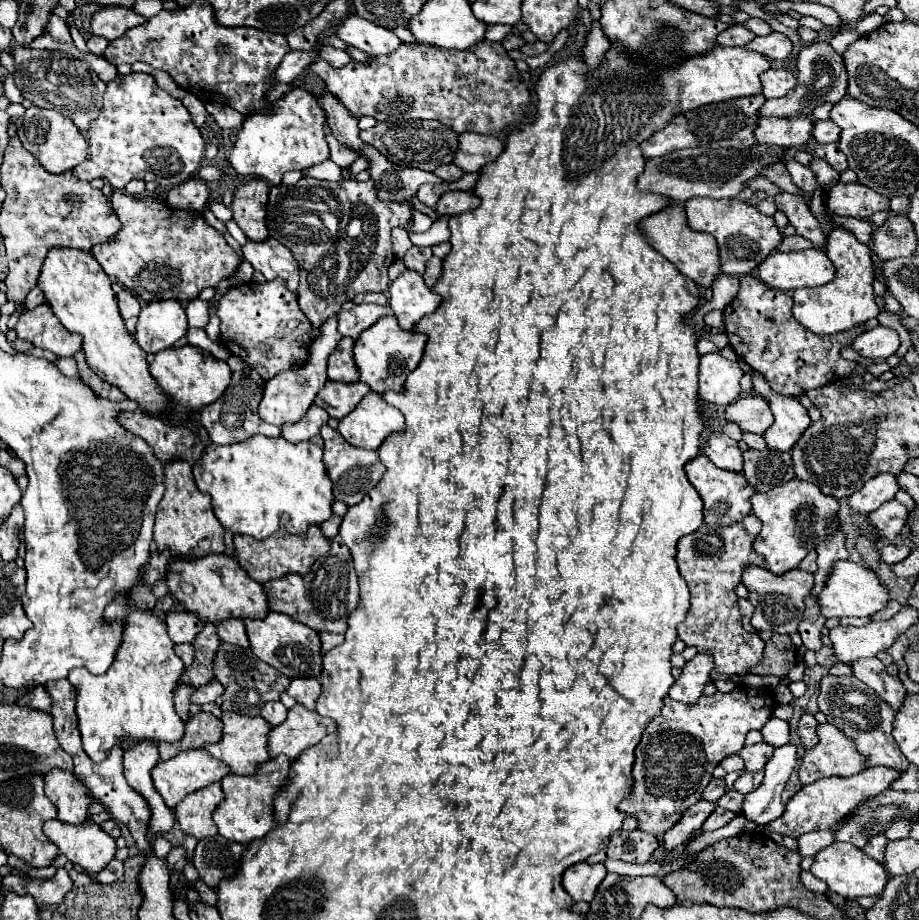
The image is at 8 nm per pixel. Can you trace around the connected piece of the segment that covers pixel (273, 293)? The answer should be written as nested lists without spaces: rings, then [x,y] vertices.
[[[284,280],[234,286],[218,302],[216,314],[220,318],[222,342],[232,344],[232,354],[244,358],[244,362],[248,362],[264,380],[288,370],[292,360],[308,360],[304,344],[312,344],[320,334],[318,330],[312,330],[308,318],[298,308],[296,294],[286,288]]]

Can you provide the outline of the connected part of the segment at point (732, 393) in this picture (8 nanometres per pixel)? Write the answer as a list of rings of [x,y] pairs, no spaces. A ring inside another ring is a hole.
[[[714,352],[704,354],[700,356],[698,396],[706,402],[728,406],[740,396],[740,378],[742,368],[738,362],[730,362]]]

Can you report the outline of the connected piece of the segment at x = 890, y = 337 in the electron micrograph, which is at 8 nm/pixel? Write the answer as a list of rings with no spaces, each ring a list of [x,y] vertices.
[[[878,324],[872,330],[866,330],[864,334],[860,334],[852,348],[864,356],[864,358],[872,358],[872,360],[884,360],[890,354],[894,354],[900,348],[900,336],[896,330],[886,328],[882,324]]]

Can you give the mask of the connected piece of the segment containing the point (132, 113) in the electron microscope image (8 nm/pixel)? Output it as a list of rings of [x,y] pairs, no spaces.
[[[142,72],[116,76],[116,80],[108,82],[102,114],[92,122],[86,136],[90,156],[72,168],[72,174],[86,182],[102,178],[116,190],[124,190],[134,178],[156,182],[160,188],[178,186],[200,168],[204,156],[204,140],[190,112],[180,100],[164,92],[154,76]]]

